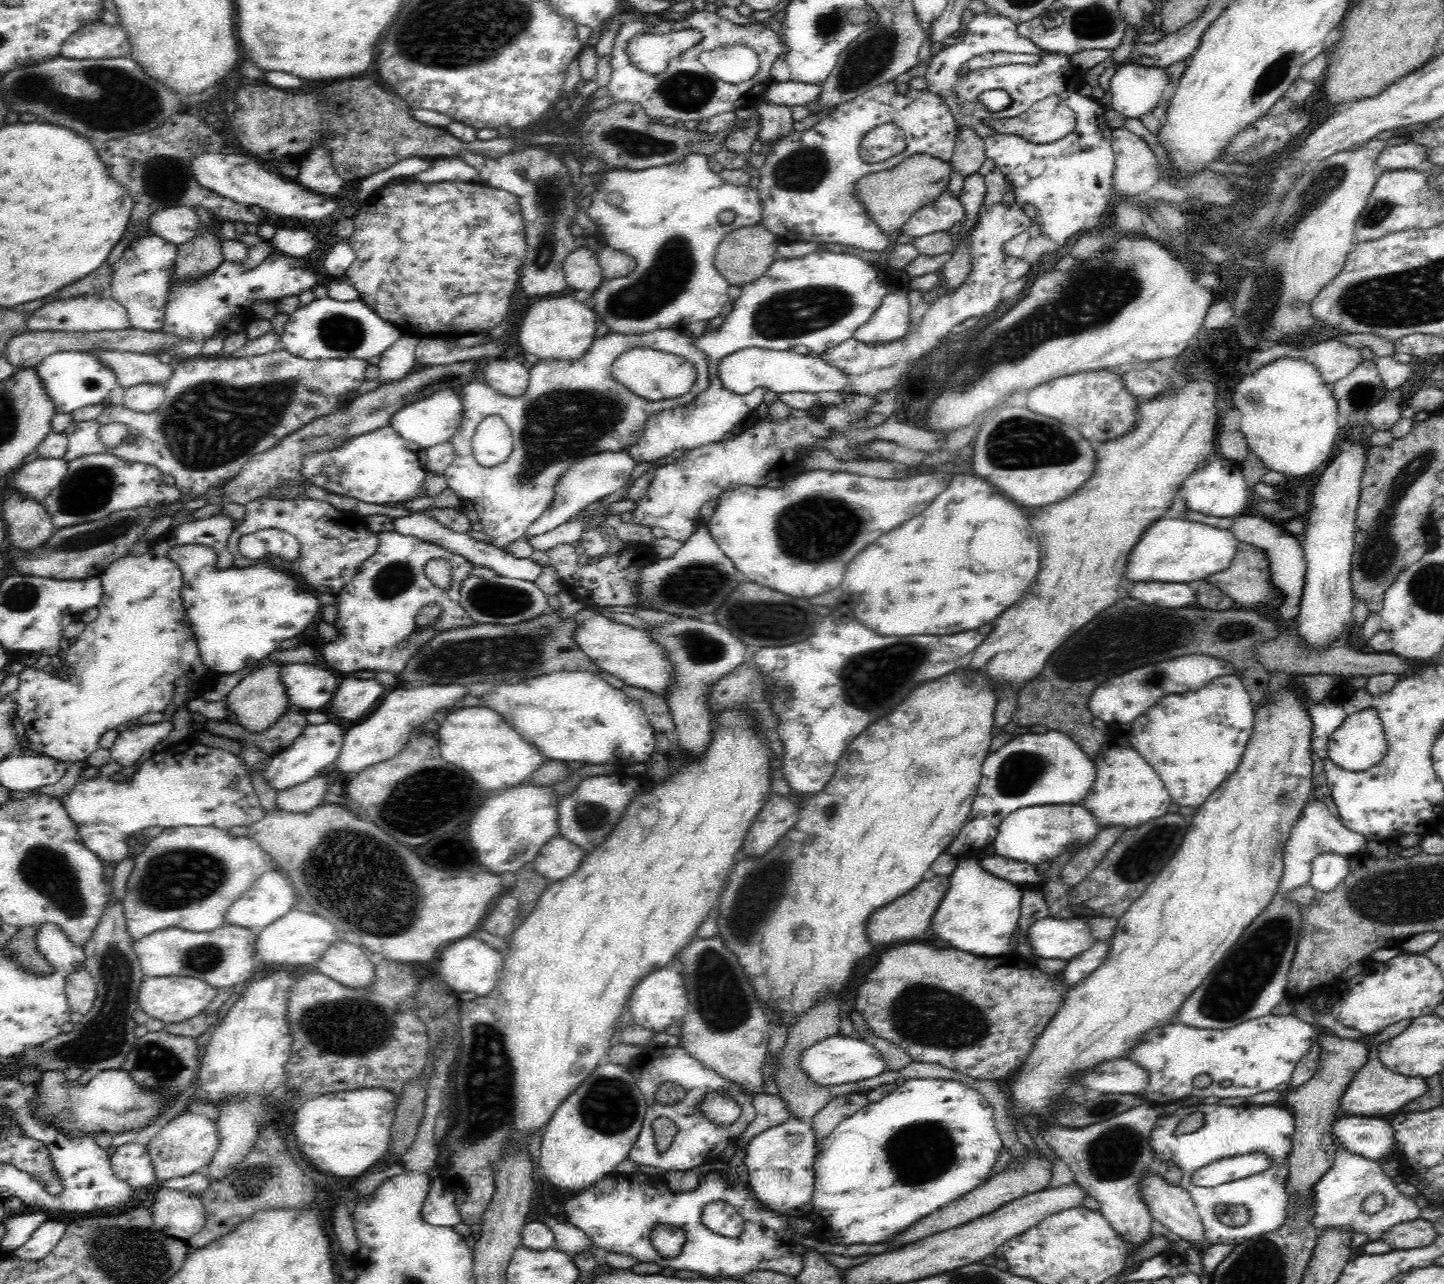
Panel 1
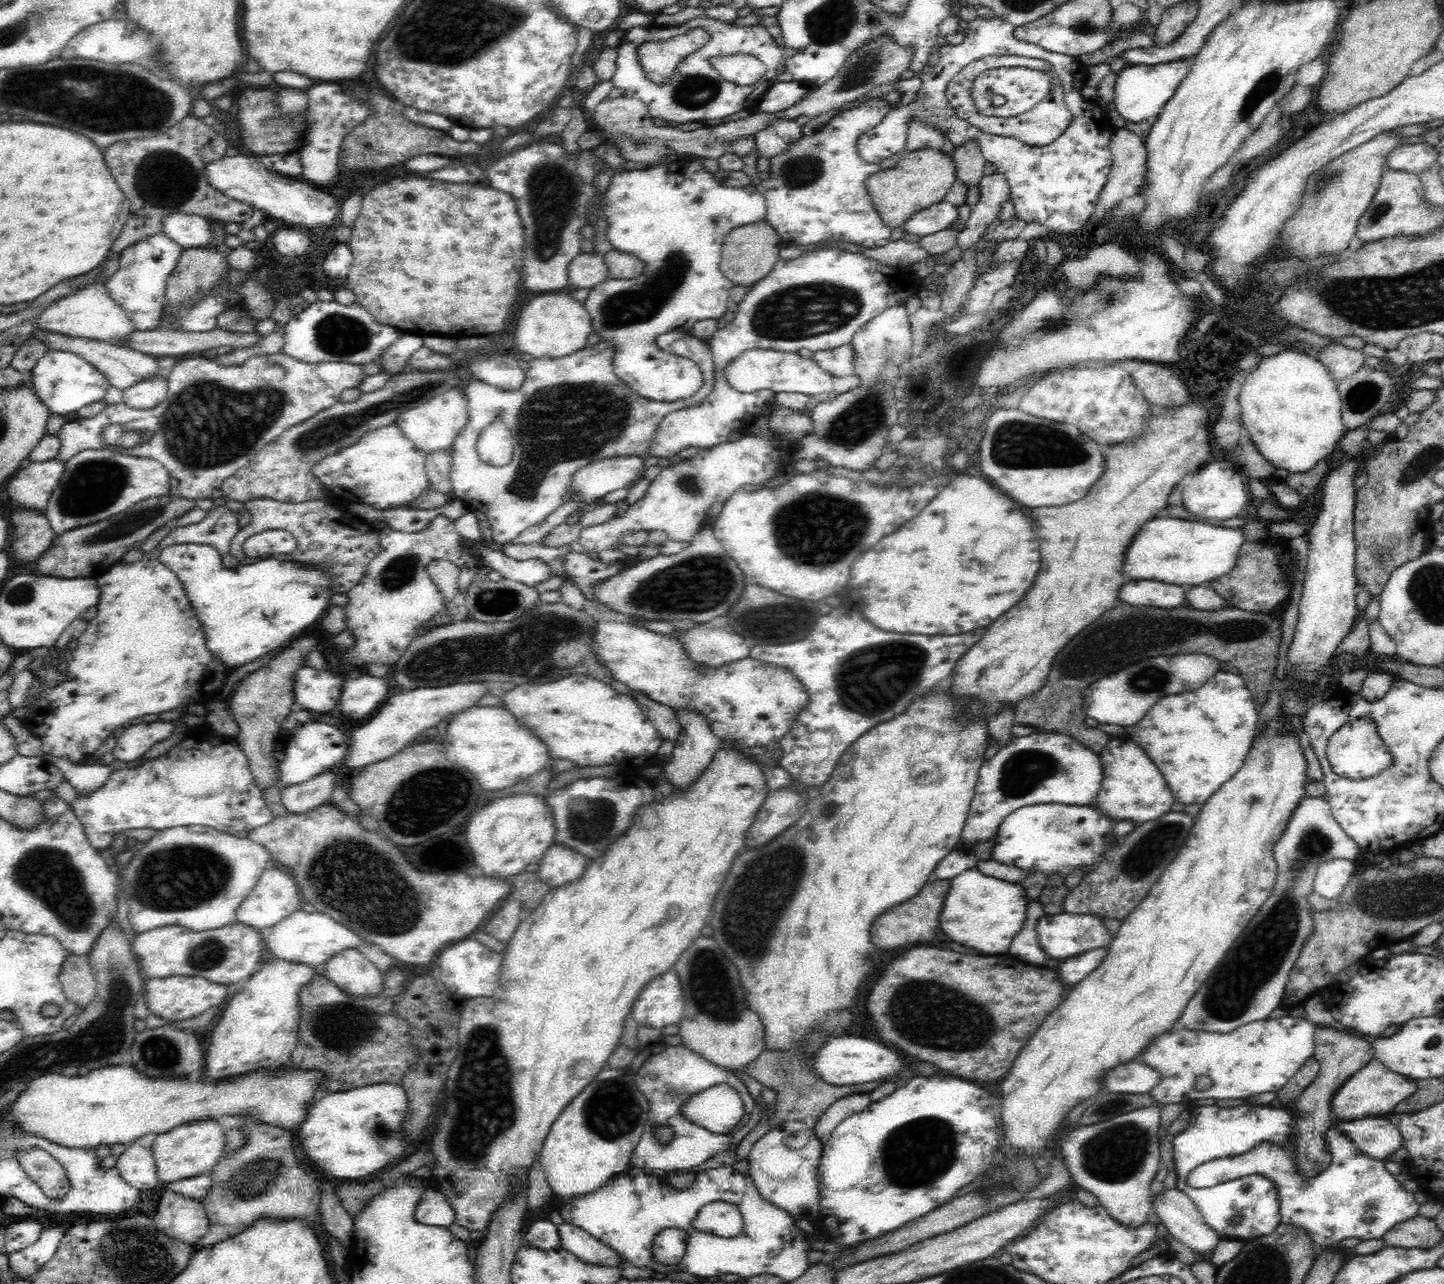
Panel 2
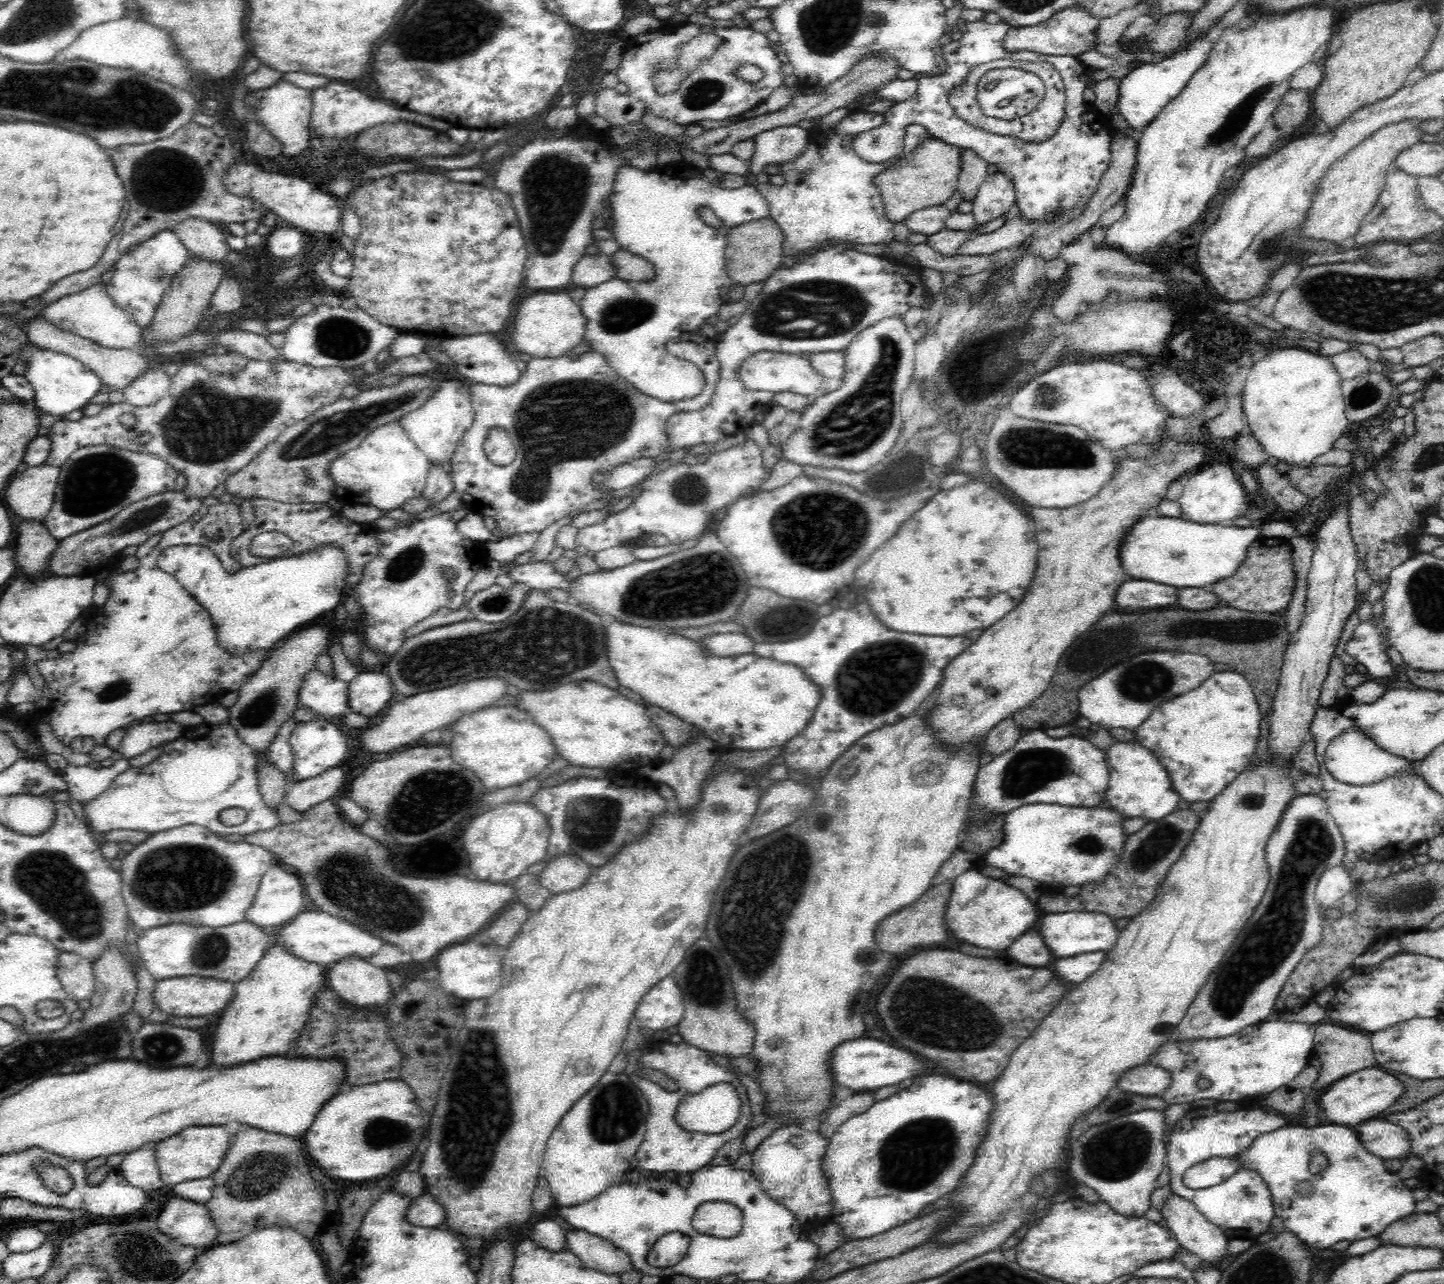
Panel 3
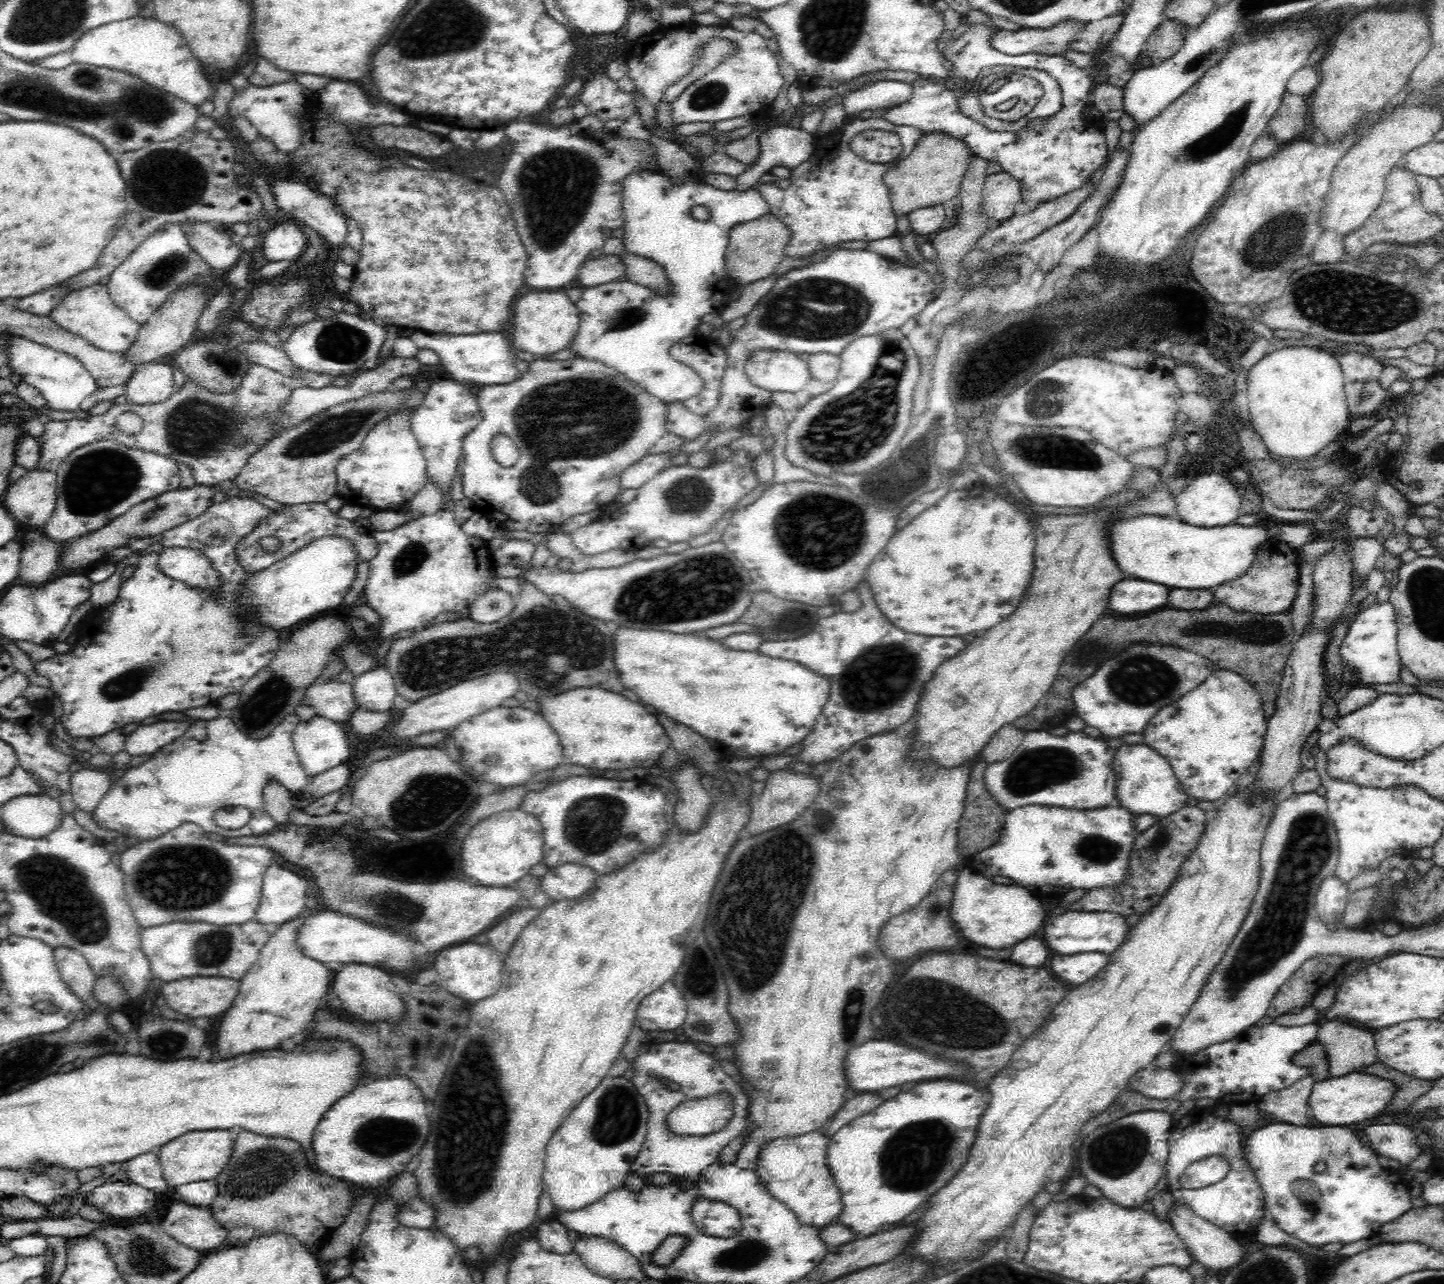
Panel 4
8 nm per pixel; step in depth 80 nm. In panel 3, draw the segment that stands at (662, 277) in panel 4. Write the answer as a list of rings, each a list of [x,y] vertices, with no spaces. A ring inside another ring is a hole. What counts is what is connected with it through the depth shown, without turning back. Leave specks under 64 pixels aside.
[[[620,250],[612,255],[615,266],[615,276],[622,280],[636,282],[651,281],[655,277],[655,266],[650,261],[631,252]]]

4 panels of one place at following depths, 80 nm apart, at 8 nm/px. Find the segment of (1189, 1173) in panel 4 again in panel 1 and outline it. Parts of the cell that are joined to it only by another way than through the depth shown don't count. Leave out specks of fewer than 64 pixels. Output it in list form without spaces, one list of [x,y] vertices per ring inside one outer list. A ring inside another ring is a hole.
[[[1336,1144],[1335,1162],[1328,1168],[1320,1180],[1312,1186],[1312,1194],[1301,1198],[1295,1194],[1291,1187],[1286,1188],[1288,1193],[1287,1216],[1293,1217],[1309,1210],[1311,1212],[1310,1223],[1320,1236],[1328,1229],[1346,1229],[1350,1234],[1366,1234],[1367,1240],[1381,1240],[1382,1235],[1397,1224],[1420,1218],[1421,1209],[1414,1199],[1404,1196],[1384,1170],[1379,1161],[1368,1160],[1358,1154],[1352,1154],[1343,1146]],[[1265,1152],[1228,1156],[1198,1168],[1190,1182],[1198,1187],[1212,1188],[1260,1174],[1272,1165],[1273,1160]],[[1370,1194],[1382,1194],[1384,1196],[1384,1208],[1376,1214],[1364,1214],[1362,1202]]]

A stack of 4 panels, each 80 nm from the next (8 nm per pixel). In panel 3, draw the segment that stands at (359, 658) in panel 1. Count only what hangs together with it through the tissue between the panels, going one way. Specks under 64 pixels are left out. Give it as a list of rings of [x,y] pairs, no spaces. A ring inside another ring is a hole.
[[[448,512],[388,532],[376,532],[376,539],[379,542],[379,554],[364,566],[362,578],[357,588],[353,589],[353,598],[365,612],[365,620],[362,622],[367,628],[368,648],[378,653],[394,654],[406,638],[404,630],[418,624],[440,608],[450,608],[450,610],[464,608],[464,592],[470,580],[482,568],[486,568],[489,557],[484,543],[474,542],[460,533],[457,524],[452,521],[451,513]]]

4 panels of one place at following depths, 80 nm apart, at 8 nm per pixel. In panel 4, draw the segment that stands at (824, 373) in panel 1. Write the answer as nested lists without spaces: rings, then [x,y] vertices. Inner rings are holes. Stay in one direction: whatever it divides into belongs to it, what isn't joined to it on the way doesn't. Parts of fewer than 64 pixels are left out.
[[[758,349],[745,362],[752,384],[772,392],[798,392],[810,380],[806,362],[786,350]]]

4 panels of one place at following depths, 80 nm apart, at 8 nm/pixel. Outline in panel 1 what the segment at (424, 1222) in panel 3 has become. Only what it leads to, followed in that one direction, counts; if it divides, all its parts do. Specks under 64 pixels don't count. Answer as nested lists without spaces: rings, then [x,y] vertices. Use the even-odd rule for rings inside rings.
[[[440,1176],[431,1180],[428,1194],[422,1205],[420,1217],[428,1224],[452,1227],[460,1222],[454,1194],[444,1188]]]

